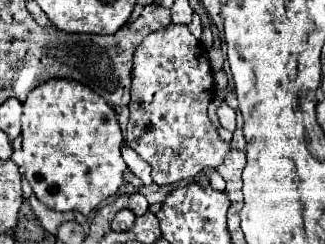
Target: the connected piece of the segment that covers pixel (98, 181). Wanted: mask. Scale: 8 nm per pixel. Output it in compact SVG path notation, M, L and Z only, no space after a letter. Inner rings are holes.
M54 79L38 85L24 103L22 115L22 151L24 151L24 177L32 185L38 201L54 211L80 211L88 215L104 199L112 197L122 185L126 161L120 155L122 133L116 113L102 97L86 85L70 79Z

